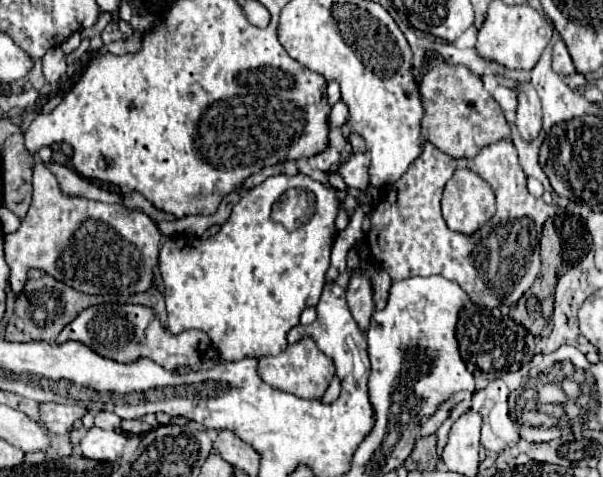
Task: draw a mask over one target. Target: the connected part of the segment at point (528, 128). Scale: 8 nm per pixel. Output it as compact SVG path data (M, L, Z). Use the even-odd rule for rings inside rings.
M518 81L516 87L518 95L518 109L516 109L516 127L520 135L530 141L540 133L542 127L542 111L540 111L540 97L536 95L530 83Z

